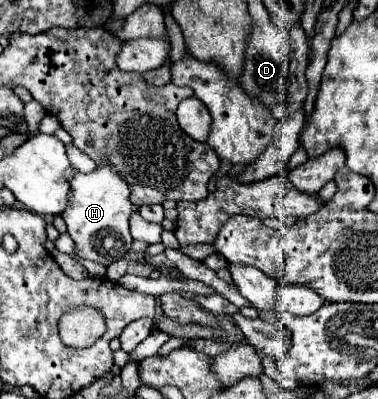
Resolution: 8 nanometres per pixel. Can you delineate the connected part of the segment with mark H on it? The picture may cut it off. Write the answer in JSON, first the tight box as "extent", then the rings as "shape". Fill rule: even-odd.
{"extent":[61,166,135,266],"shape":[[[97,166],[91,174],[75,174],[71,178],[69,204],[63,210],[61,218],[67,224],[67,234],[75,242],[75,254],[85,260],[101,262],[109,266],[115,260],[121,260],[133,244],[129,234],[129,216],[135,206],[129,200],[129,188],[123,178],[115,174],[113,166]]]}

